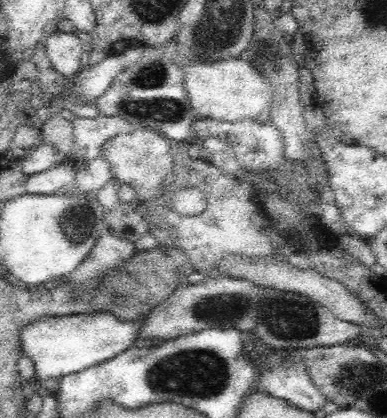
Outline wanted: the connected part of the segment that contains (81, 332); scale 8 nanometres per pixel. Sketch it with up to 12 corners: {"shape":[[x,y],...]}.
{"shape":[[114,313],[27,325],[35,379],[60,379],[133,347],[143,319]]}

